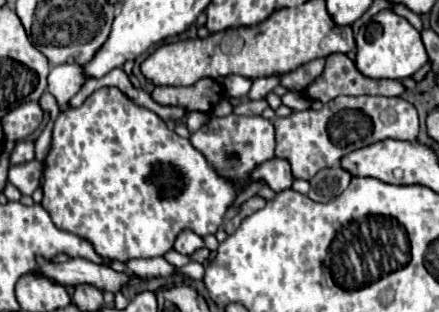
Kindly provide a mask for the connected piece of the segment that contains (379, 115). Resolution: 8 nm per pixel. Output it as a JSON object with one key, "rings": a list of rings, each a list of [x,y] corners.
{"rings":[[[336,97],[328,101],[320,111],[306,109],[288,117],[276,117],[272,121],[276,129],[276,157],[286,159],[296,179],[310,181],[320,169],[336,167],[340,157],[360,147],[372,145],[382,139],[416,141],[418,137],[418,113],[414,105],[402,97]]]}

